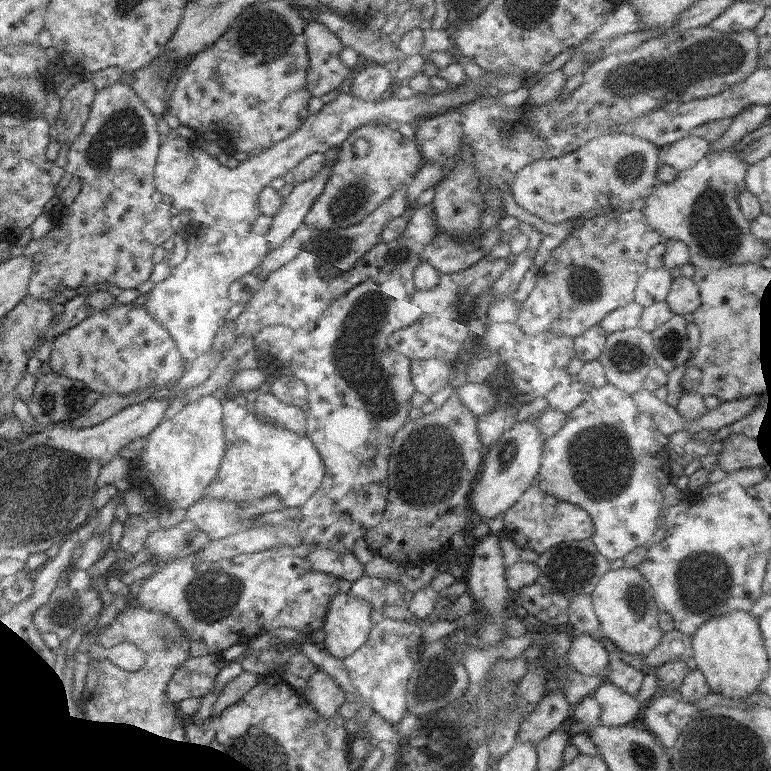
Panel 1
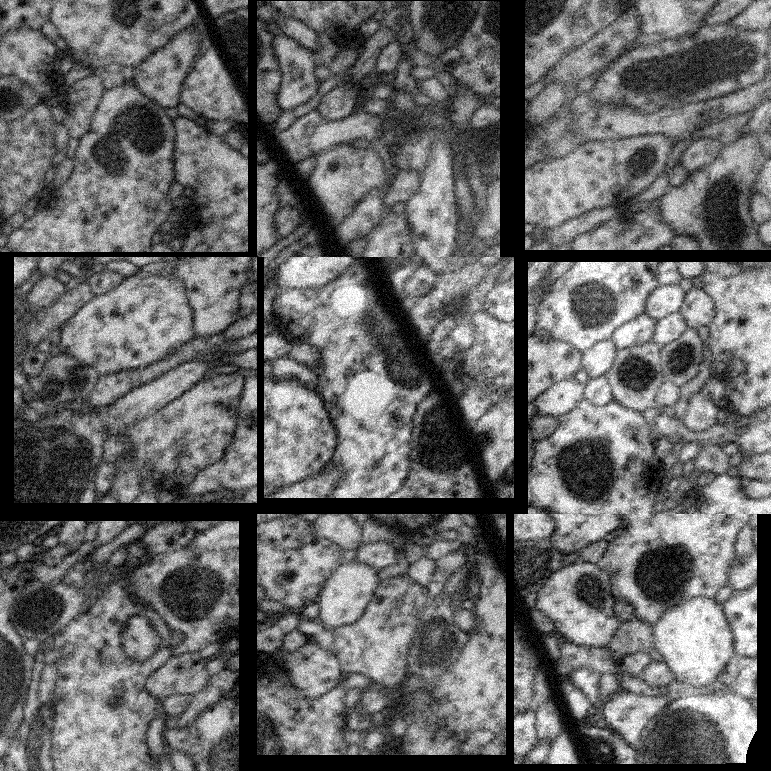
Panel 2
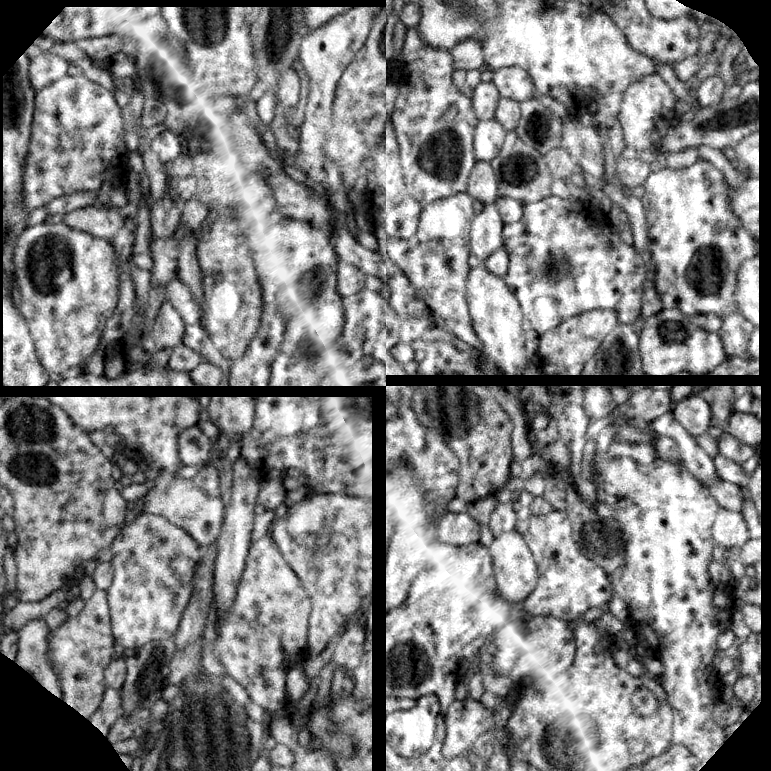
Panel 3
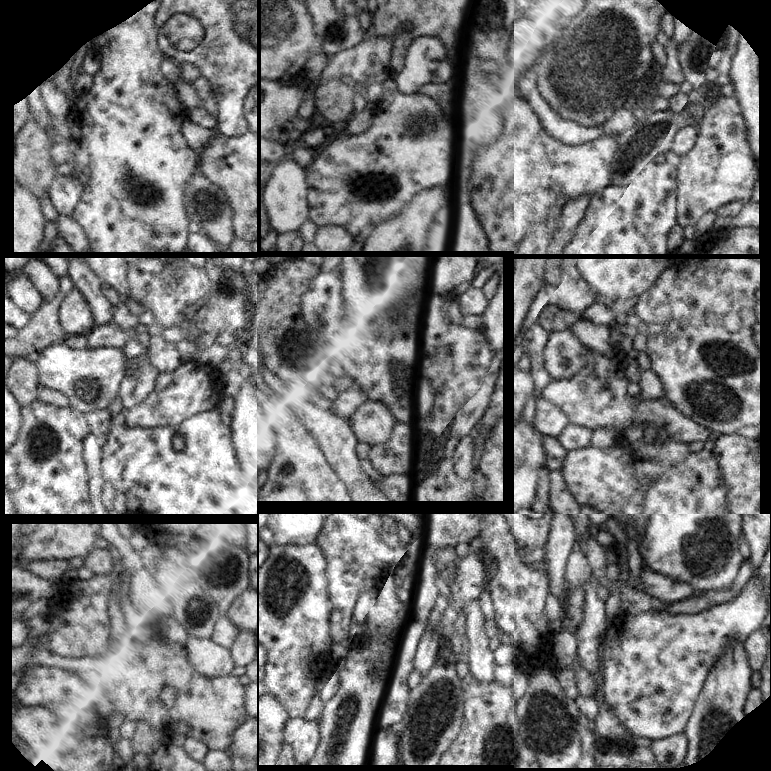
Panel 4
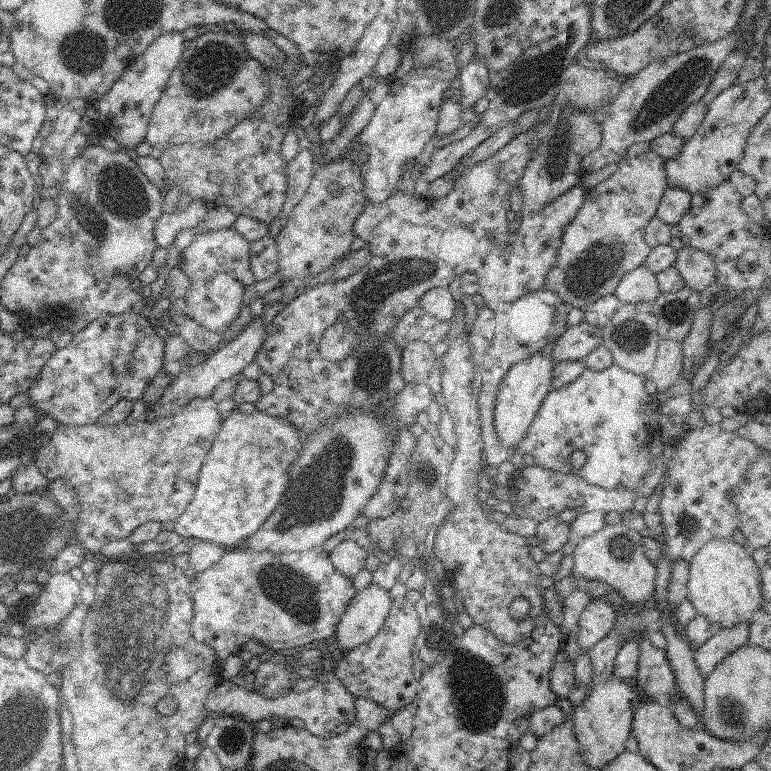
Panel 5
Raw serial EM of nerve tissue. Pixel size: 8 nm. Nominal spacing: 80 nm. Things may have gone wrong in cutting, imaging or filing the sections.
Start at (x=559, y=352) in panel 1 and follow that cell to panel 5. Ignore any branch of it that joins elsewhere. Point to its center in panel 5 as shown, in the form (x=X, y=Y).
(x=506, y=333)

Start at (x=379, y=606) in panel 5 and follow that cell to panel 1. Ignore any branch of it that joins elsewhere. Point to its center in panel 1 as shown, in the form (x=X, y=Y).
(x=347, y=628)

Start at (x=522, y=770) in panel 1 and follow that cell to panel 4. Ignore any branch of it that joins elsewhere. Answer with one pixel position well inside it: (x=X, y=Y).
(x=64, y=192)

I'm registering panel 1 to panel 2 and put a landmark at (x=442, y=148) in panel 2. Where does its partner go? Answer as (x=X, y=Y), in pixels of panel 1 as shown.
(x=466, y=134)

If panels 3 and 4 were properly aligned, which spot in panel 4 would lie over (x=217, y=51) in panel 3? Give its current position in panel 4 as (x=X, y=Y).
(x=494, y=720)

